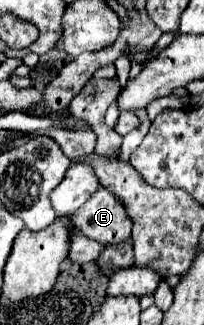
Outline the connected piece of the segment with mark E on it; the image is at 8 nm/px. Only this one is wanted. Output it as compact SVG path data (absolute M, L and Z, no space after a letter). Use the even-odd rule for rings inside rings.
M99 187L97 193L71 215L71 221L85 237L103 245L127 241L133 227L125 207L103 187Z

